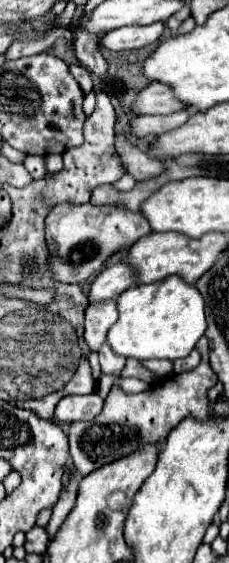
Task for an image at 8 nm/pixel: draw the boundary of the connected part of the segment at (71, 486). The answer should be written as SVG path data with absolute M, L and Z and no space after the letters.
M70 468L70 480L68 480L68 484L62 488L60 498L58 498L58 502L56 502L54 508L52 508L52 518L50 518L48 526L46 526L46 530L48 530L50 536L56 534L56 530L62 526L62 522L64 522L66 516L70 514L70 510L72 510L72 506L74 506L74 502L76 502L76 492L78 492L78 474L74 472L74 468Z

